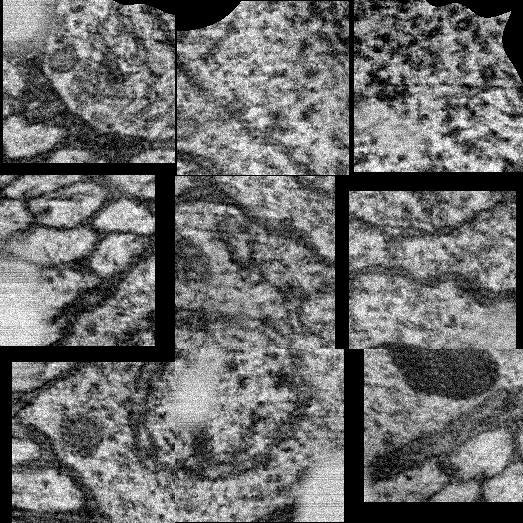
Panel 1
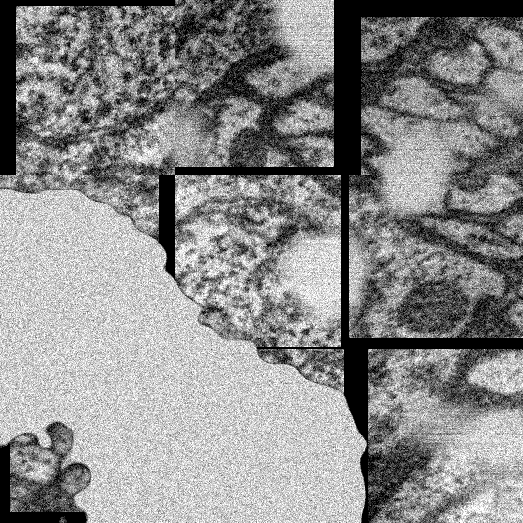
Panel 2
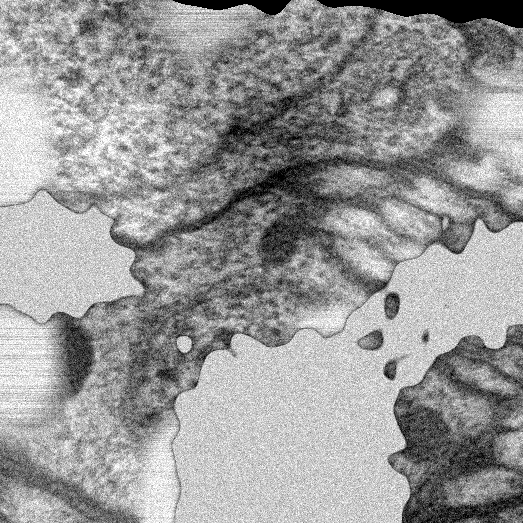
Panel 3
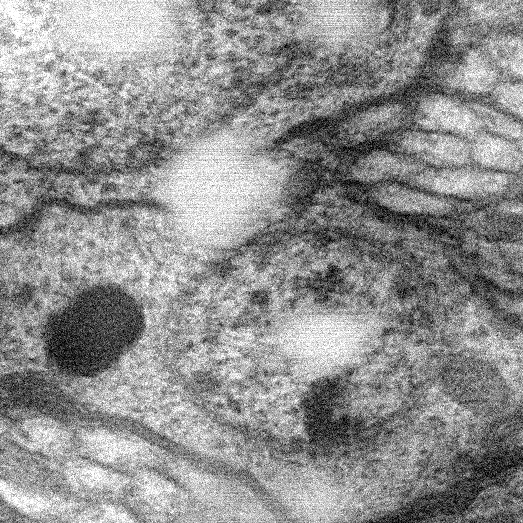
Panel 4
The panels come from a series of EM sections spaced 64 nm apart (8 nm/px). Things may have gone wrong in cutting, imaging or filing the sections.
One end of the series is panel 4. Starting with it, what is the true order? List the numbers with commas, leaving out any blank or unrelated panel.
4, 3, 2, 1

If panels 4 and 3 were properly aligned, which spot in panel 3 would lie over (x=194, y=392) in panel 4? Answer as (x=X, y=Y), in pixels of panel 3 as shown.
(x=139, y=440)

